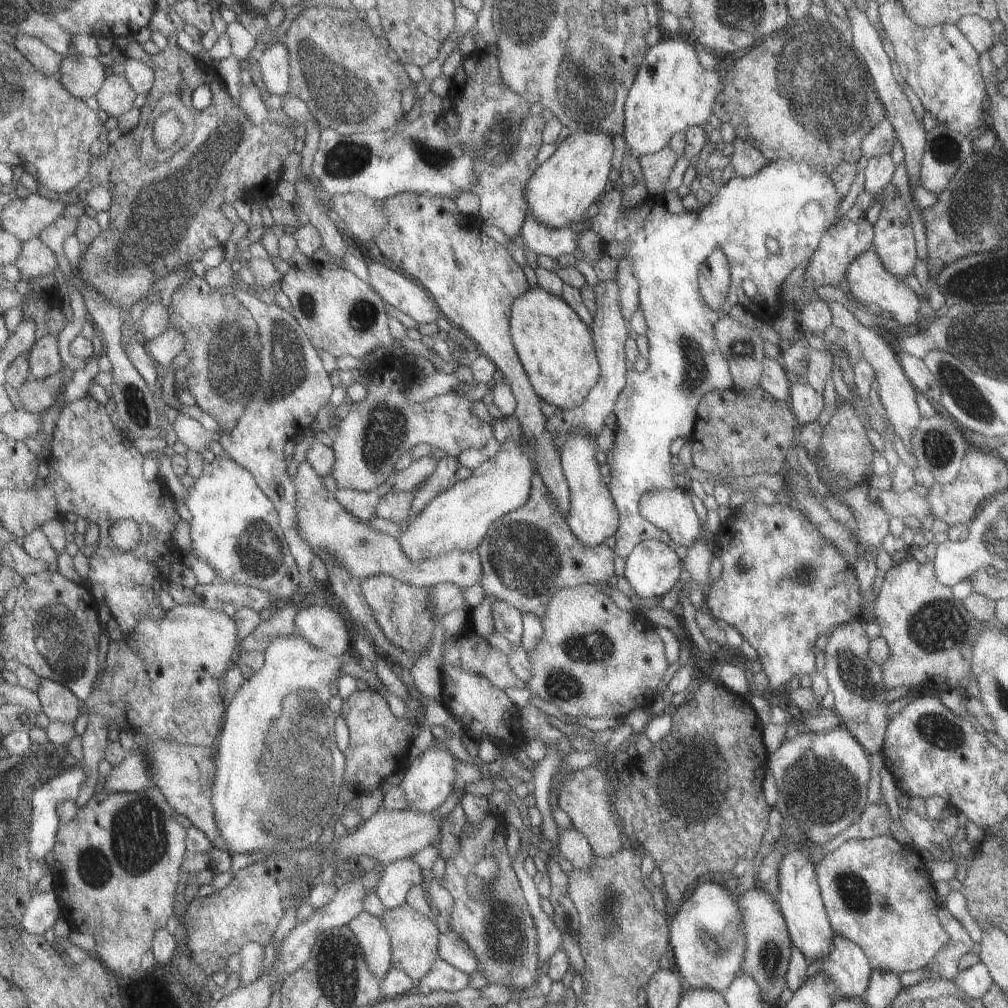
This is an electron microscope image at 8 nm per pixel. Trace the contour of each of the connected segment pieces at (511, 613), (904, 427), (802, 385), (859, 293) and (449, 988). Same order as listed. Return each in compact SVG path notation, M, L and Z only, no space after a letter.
M502 601L491 606L491 630L503 636L511 645L519 645L522 636L521 613Z
M825 300L825 304L827 308L829 308L831 314L830 326L843 330L845 334L850 334L853 337L853 340L860 346L862 360L865 360L875 373L879 401L886 416L885 421L889 424L893 434L900 438L907 453L912 454L911 432L913 432L913 428L917 426L920 418L915 402L917 393L911 387L907 378L903 375L895 351L891 350L890 344L882 337L882 335L876 335L871 329L865 328L865 326L859 324L855 316L853 316L845 306L829 300Z
M796 380L798 382L789 383L788 404L797 427L805 426L809 422L815 421L819 412L823 408L822 394L813 390L805 380Z
M865 250L857 258L851 260L851 264L845 270L844 281L849 284L848 296L857 300L863 307L875 304L881 311L888 312L893 320L899 322L901 329L914 328L916 318L919 316L919 300L917 296L901 278L895 278L893 274L889 274L885 270L885 266L881 264L873 250Z
M438 959L429 974L415 984L414 991L419 994L457 992L467 987L467 980L465 972L457 970L445 960Z

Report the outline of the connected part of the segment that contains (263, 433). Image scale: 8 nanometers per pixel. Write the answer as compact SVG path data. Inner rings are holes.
M232 284L230 289L233 289L231 292L235 298L239 299L256 319L263 350L259 354L259 382L252 392L253 397L248 409L241 416L236 429L230 433L221 433L218 440L225 455L245 470L249 470L256 479L257 486L275 504L281 527L288 536L290 550L303 578L299 587L305 586L309 594L315 593L319 590L319 585L309 573L309 566L313 566L313 558L317 558L317 554L297 530L296 487L291 476L287 474L289 462L285 462L285 446L287 442L311 428L315 418L329 402L329 396L333 392L331 372L325 370L316 348L291 310L285 310L275 303L266 304L261 298L255 298L253 294L239 289L237 284Z

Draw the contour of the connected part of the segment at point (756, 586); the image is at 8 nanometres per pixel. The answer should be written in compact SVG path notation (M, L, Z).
M746 498L745 504L740 509L736 509L726 518L725 522L719 522L717 524L717 530L713 538L714 547L712 552L719 556L721 559L721 576L710 582L707 590L699 598L702 604L702 608L712 618L712 620L722 620L726 625L733 627L743 641L749 643L749 645L756 652L756 659L761 664L761 671L767 677L767 690L762 695L763 700L767 704L775 703L782 687L787 684L792 676L801 677L802 675L811 676L817 672L814 664L815 660L815 648L814 643L818 635L828 637L833 631L835 626L841 626L841 624L847 624L851 620L859 620L862 615L862 600L857 590L857 582L855 572L851 565L848 565L844 559L841 558L839 552L833 548L830 544L827 544L826 540L821 537L817 530L813 527L813 524L805 518L804 514L798 509L793 510L789 507L785 501L780 503L774 503L771 505L757 504L757 502L751 502Z

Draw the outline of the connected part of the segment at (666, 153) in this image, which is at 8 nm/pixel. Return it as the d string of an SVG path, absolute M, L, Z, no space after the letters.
M668 146L652 154L641 154L637 157L638 164L643 174L642 182L646 186L649 196L661 199L662 187L665 185L669 174L678 157Z

